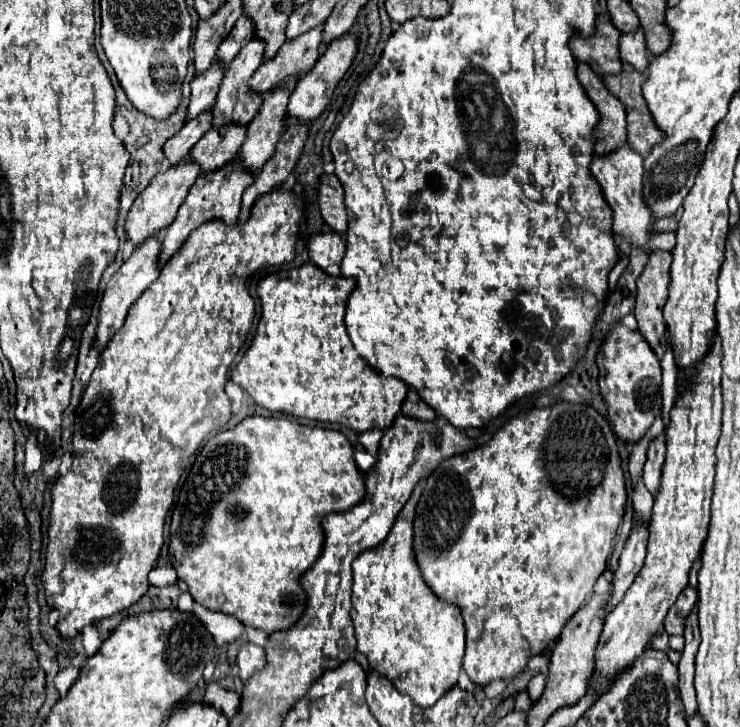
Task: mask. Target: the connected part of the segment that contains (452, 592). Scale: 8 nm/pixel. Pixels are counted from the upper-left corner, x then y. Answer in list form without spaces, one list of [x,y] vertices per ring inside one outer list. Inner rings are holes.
[[[555,404],[549,408],[533,408],[525,416],[515,416],[505,422],[483,446],[475,450],[467,450],[461,454],[443,460],[427,478],[425,490],[415,510],[413,520],[413,552],[421,576],[433,594],[449,604],[455,604],[461,610],[467,630],[467,652],[463,660],[463,670],[471,678],[475,686],[487,686],[493,680],[511,680],[519,672],[527,668],[529,658],[543,654],[551,642],[555,642],[567,624],[567,620],[585,604],[589,594],[593,594],[595,580],[605,572],[607,558],[613,552],[613,544],[617,538],[617,530],[621,526],[621,518],[625,514],[627,490],[625,478],[621,470],[621,458],[617,450],[617,438],[605,420],[591,404]]]

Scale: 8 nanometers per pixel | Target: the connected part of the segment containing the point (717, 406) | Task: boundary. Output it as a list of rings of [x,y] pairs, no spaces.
[[[719,338],[711,346],[711,354],[699,364],[695,390],[677,398],[671,410],[671,426],[667,430],[667,462],[663,468],[663,488],[653,506],[649,526],[647,558],[643,570],[629,586],[623,602],[605,618],[601,640],[595,648],[595,668],[589,678],[591,690],[601,696],[609,690],[619,674],[631,666],[643,650],[651,646],[653,636],[665,632],[665,616],[677,596],[689,586],[689,572],[703,552],[707,538],[707,522],[711,518],[711,494],[715,476],[715,446],[721,434],[721,354]]]

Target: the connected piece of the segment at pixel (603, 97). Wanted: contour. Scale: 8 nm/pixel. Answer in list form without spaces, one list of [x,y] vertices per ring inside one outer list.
[[[579,62],[579,66],[577,66],[577,78],[601,114],[601,120],[595,128],[595,136],[597,136],[595,152],[611,154],[611,152],[627,146],[627,130],[625,130],[627,112],[625,112],[623,102],[619,102],[619,98],[615,98],[603,86],[603,80],[583,62]]]

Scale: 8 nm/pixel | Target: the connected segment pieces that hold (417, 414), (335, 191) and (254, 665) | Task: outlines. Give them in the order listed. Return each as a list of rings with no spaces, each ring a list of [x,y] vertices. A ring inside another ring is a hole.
[[[409,390],[407,398],[405,398],[405,402],[403,402],[401,412],[403,412],[405,416],[411,416],[411,418],[417,418],[417,420],[427,420],[427,422],[433,420],[433,416],[437,416],[435,410],[433,410],[431,406],[427,406],[415,390]]]
[[[323,174],[319,182],[319,208],[325,222],[339,234],[347,232],[347,210],[345,210],[345,192],[343,184],[335,174]]]
[[[247,642],[241,646],[239,656],[237,656],[237,666],[239,666],[239,678],[247,682],[255,672],[263,670],[267,666],[267,658],[263,648]]]

